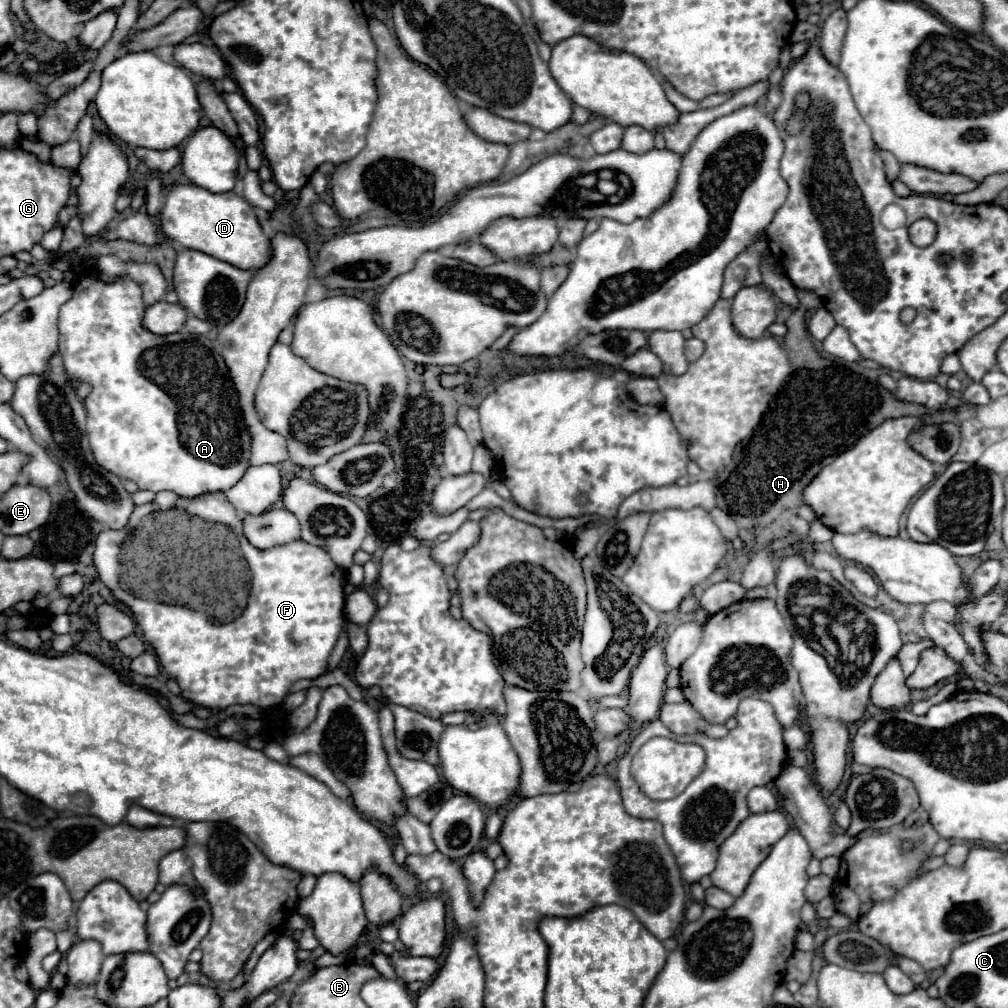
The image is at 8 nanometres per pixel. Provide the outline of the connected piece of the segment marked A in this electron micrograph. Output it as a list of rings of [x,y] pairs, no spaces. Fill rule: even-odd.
[[[92,272],[76,282],[74,296],[60,308],[60,354],[68,378],[92,384],[92,392],[84,404],[94,460],[108,472],[136,482],[140,490],[172,490],[186,498],[216,490],[224,492],[232,488],[250,466],[250,436],[242,422],[238,394],[226,364],[206,336],[184,332],[158,336],[148,332],[142,326],[144,310],[146,304],[142,302],[142,290],[136,282],[120,278],[112,284],[104,284]]]

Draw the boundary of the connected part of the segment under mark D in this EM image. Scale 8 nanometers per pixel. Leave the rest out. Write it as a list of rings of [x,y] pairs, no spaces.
[[[176,184],[166,190],[160,228],[178,246],[208,252],[242,270],[262,268],[270,258],[270,240],[262,232],[252,204],[234,192],[212,194],[194,184]]]

